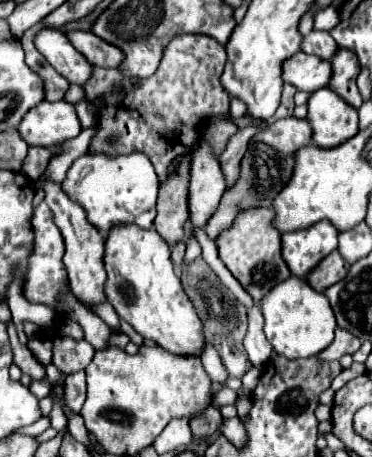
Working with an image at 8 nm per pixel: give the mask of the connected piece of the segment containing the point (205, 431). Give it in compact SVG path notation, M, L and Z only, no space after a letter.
M210 405L204 415L196 417L196 419L190 419L192 435L196 439L202 439L202 441L210 439L212 435L218 435L220 433L220 425L222 425L222 415L214 405Z

